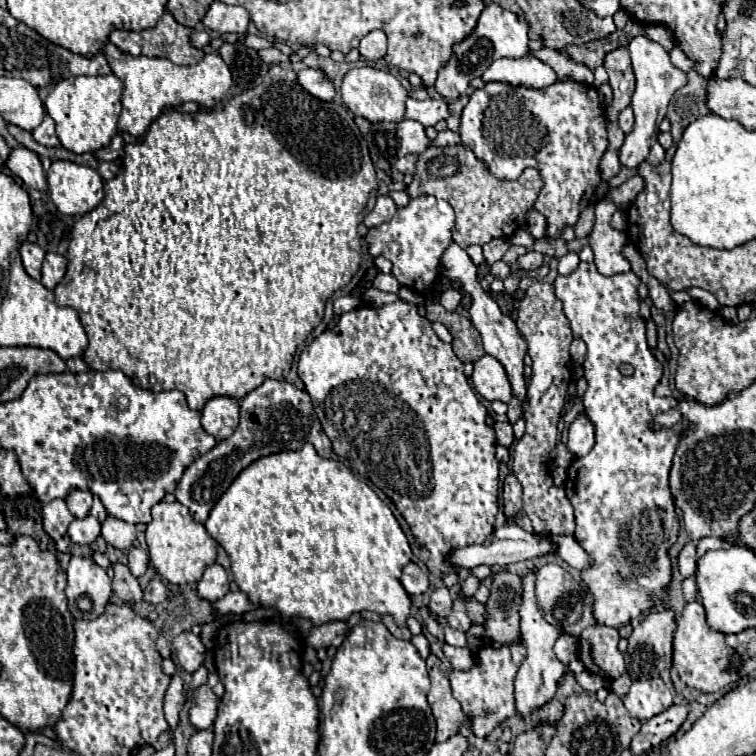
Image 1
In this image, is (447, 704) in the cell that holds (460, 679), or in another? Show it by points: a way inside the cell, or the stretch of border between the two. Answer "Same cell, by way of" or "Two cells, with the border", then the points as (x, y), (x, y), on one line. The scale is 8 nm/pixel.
Two cells, with the border (451, 669), (449, 681), (451, 684), (452, 694), (456, 697), (456, 700), (460, 702), (462, 710), (465, 712), (466, 723)

